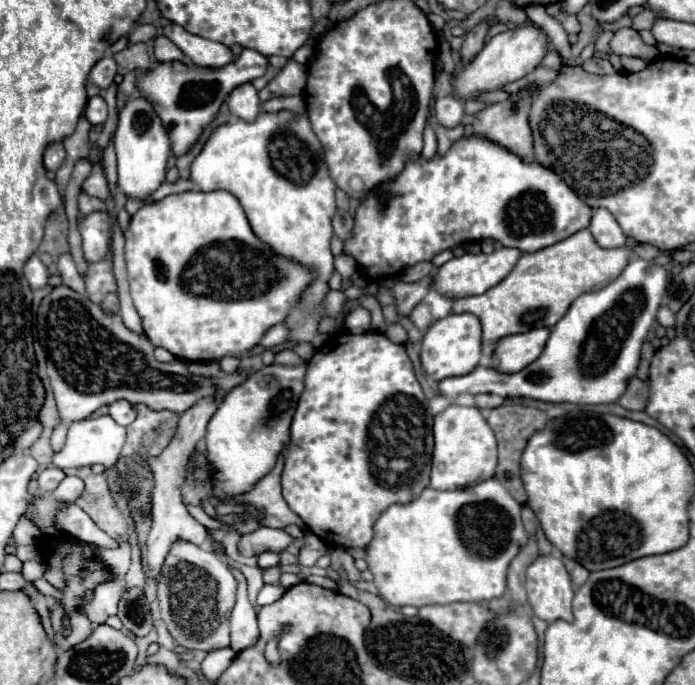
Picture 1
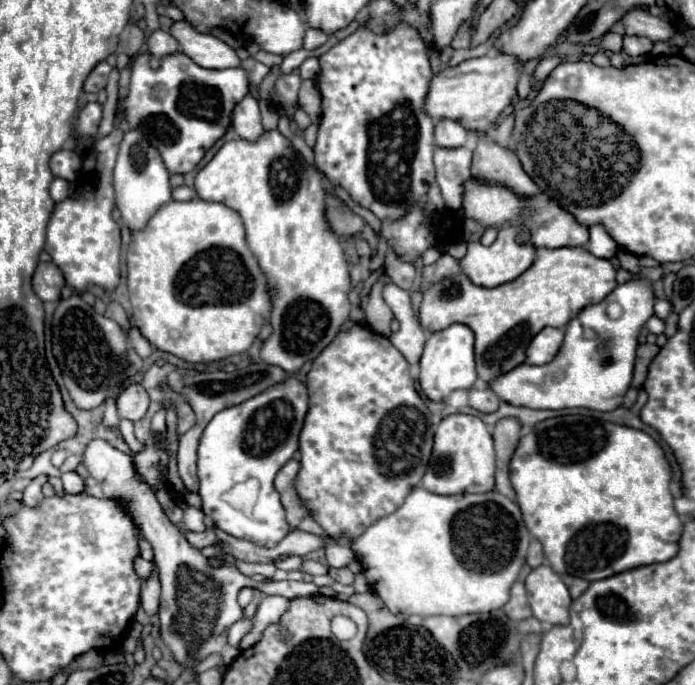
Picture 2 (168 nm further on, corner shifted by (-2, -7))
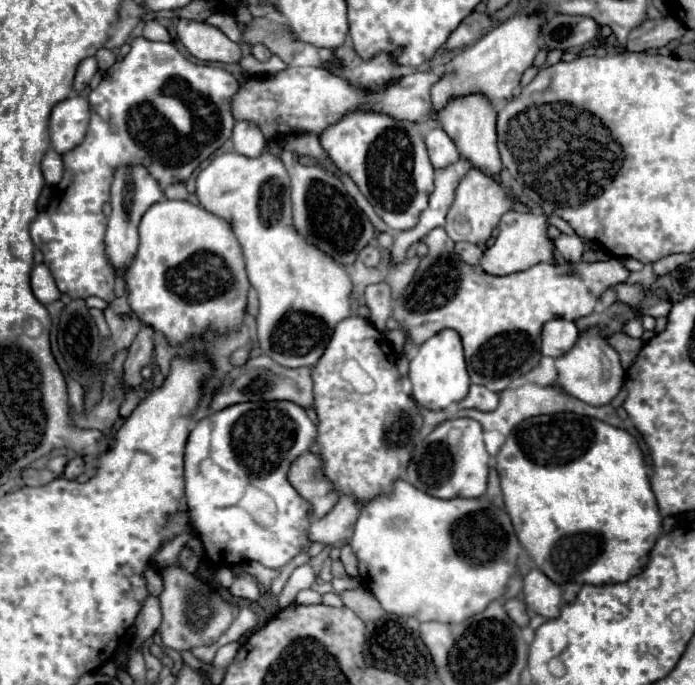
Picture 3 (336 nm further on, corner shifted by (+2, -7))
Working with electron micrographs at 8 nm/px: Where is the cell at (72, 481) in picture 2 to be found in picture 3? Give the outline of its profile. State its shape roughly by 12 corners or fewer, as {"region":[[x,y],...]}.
{"region":[[81,456],[67,462],[63,476],[75,480],[85,472]]}

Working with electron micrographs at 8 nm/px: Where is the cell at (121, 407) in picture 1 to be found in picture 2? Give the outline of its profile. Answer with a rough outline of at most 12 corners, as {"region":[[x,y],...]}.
{"region":[[141,384],[117,398],[121,418],[137,422],[147,414],[149,398]]}

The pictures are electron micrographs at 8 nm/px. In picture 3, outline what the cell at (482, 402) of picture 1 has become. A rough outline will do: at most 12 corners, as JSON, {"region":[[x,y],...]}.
{"region":[[471,386],[459,408],[491,412],[499,396],[485,386]]}

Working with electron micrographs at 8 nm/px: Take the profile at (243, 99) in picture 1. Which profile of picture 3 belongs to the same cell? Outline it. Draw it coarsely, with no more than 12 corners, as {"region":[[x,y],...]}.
{"region":[[235,122],[235,152],[261,156],[267,140],[253,122]]}

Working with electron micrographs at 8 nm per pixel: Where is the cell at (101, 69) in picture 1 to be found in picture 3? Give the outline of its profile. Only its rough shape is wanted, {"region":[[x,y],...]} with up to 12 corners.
{"region":[[85,58],[77,66],[73,88],[87,88],[95,72],[97,60]]}

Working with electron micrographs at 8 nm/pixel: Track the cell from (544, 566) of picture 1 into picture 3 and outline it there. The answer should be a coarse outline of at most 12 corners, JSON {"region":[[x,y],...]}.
{"region":[[541,570],[523,586],[525,604],[539,616],[557,618],[561,590]]}

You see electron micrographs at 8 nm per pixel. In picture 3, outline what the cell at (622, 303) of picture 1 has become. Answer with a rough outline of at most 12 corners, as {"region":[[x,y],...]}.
{"region":[[597,328],[557,358],[557,386],[609,404],[625,370]]}

